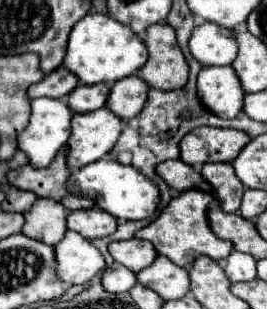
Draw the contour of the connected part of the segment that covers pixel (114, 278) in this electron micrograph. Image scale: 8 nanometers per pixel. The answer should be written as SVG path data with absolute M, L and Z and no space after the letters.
M114 263L112 267L106 267L102 271L102 287L108 293L126 293L134 285L136 285L136 275L120 263Z

